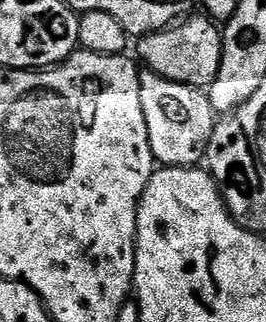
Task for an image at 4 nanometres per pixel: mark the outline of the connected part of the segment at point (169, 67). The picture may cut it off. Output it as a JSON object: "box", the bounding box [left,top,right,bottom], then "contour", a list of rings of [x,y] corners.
{"box":[138,16,223,88],"contour":[[[206,16],[180,21],[169,30],[151,34],[138,43],[142,65],[152,74],[160,74],[171,82],[196,88],[210,87],[223,59],[223,35],[220,27]]]}

